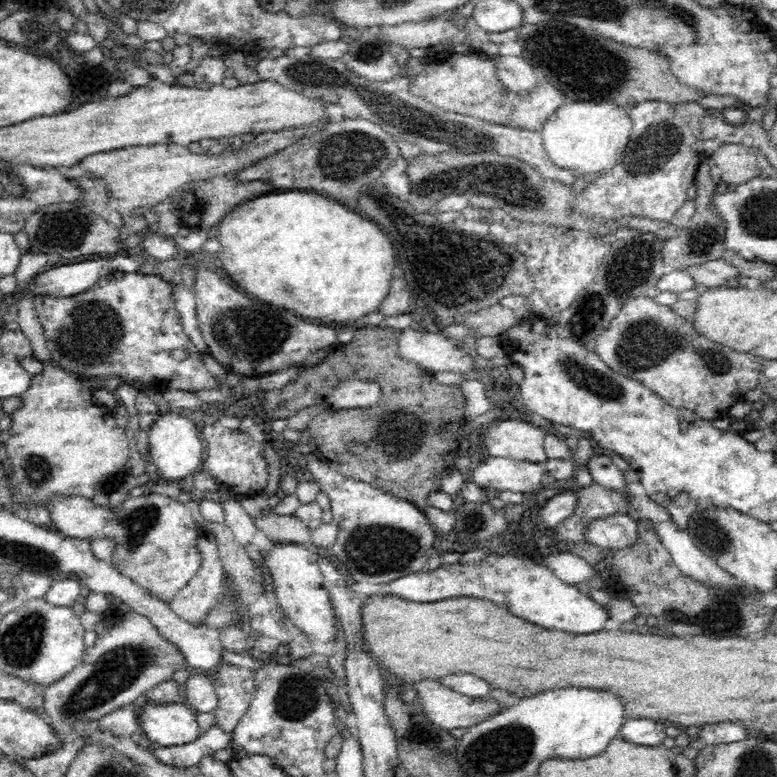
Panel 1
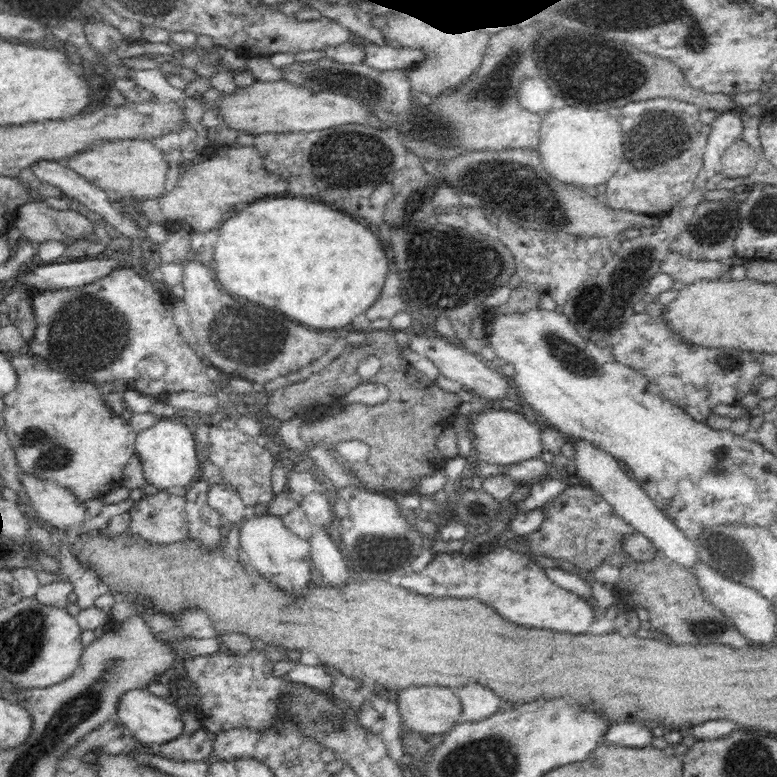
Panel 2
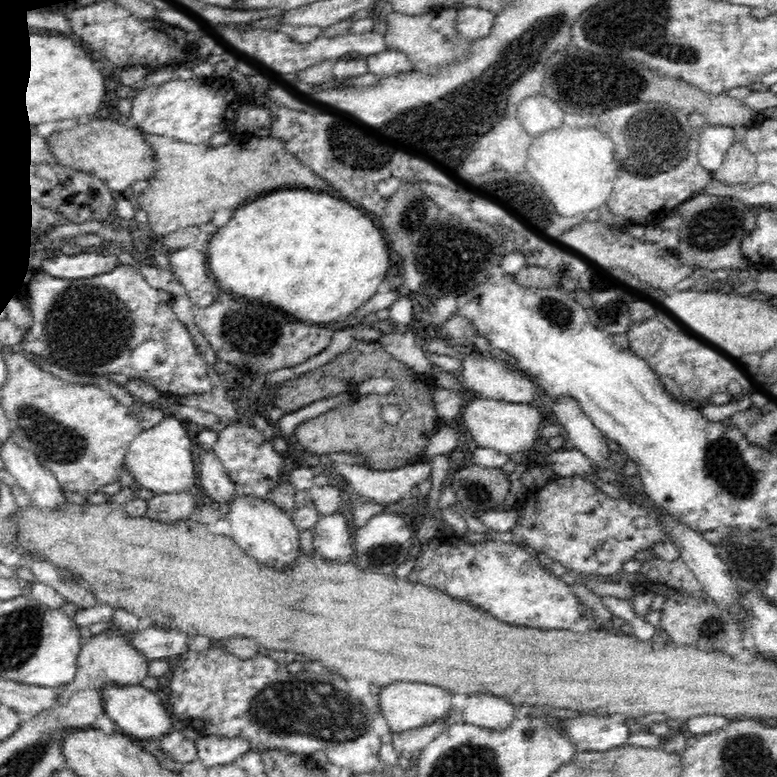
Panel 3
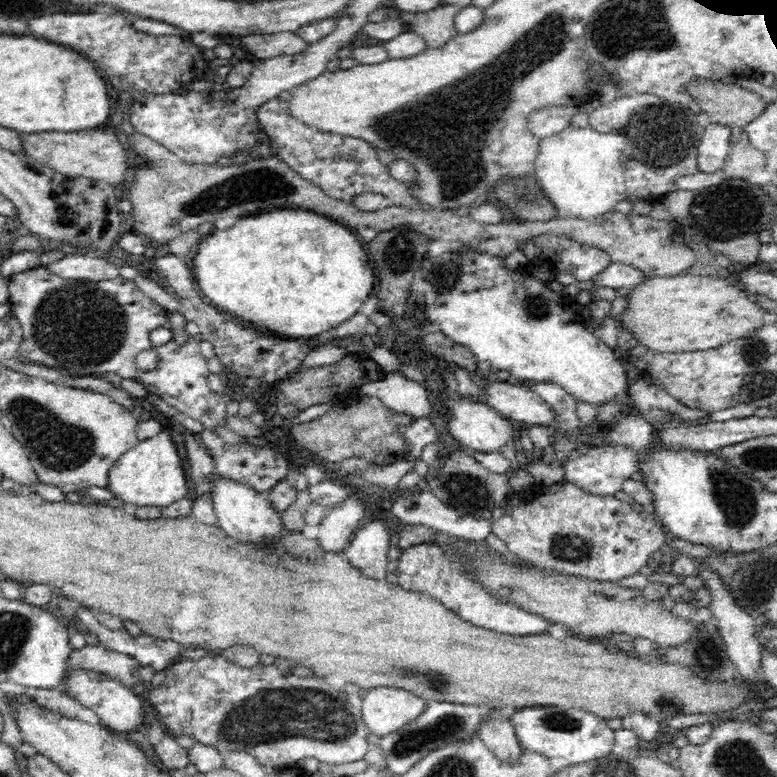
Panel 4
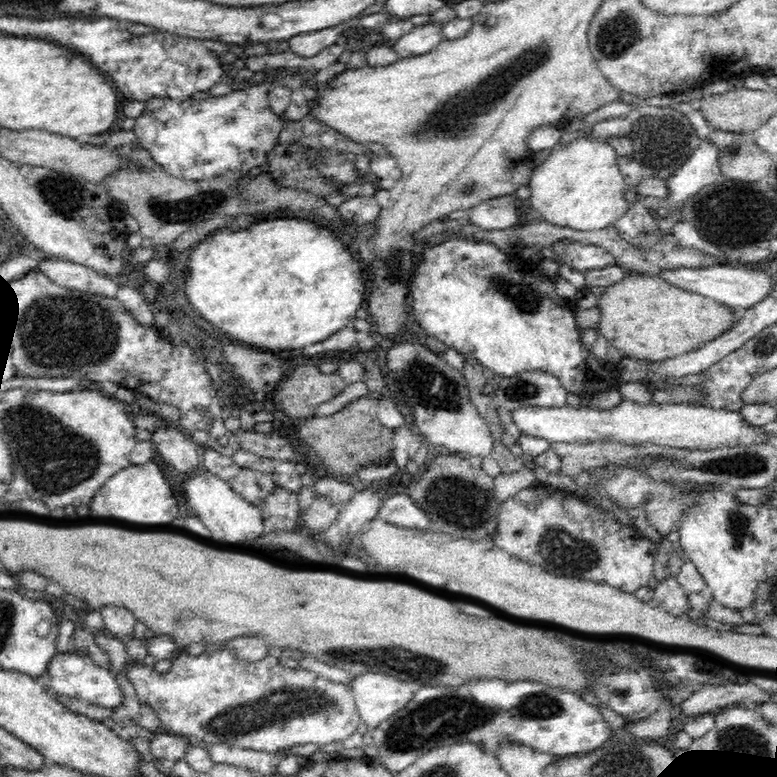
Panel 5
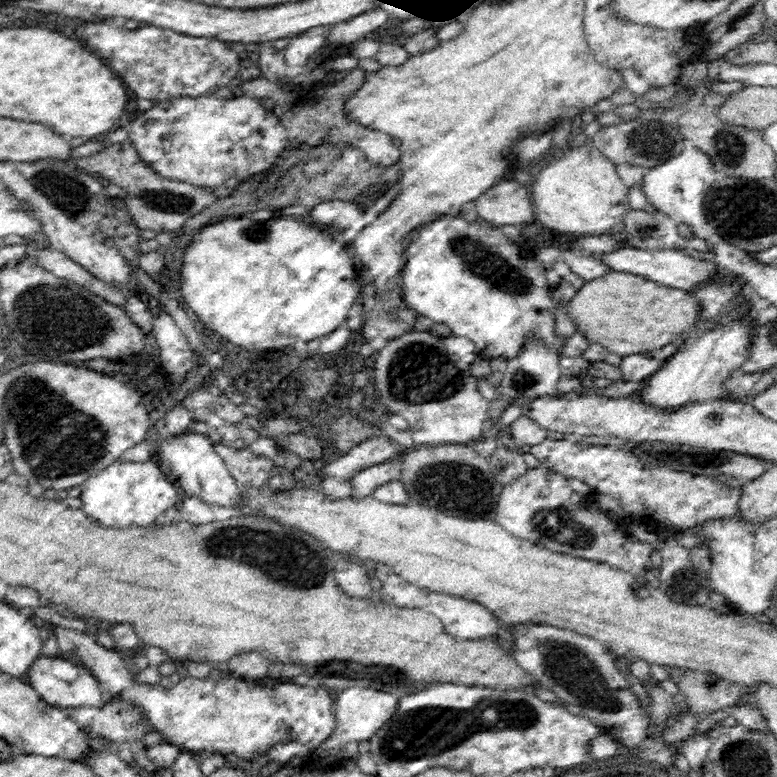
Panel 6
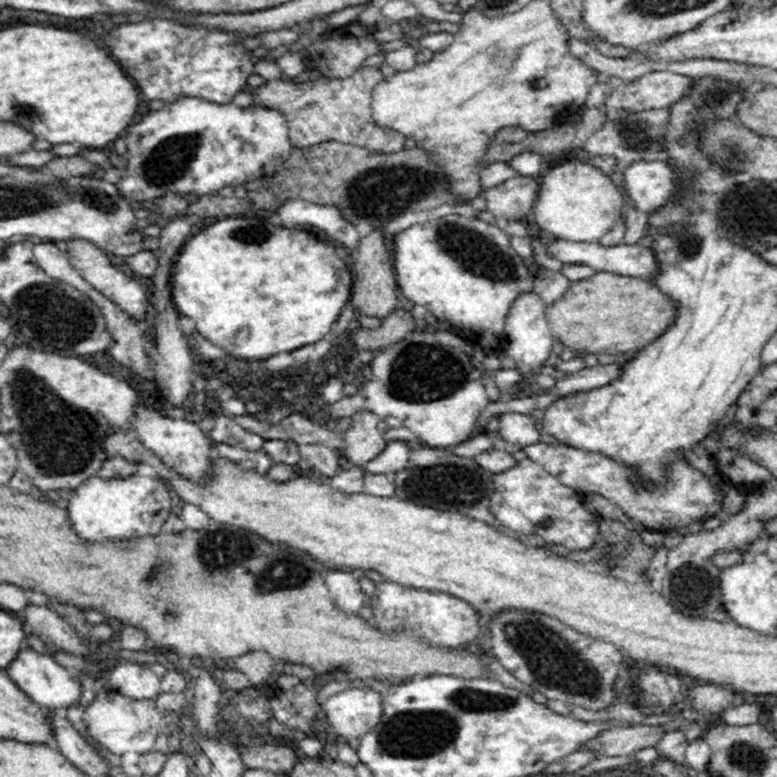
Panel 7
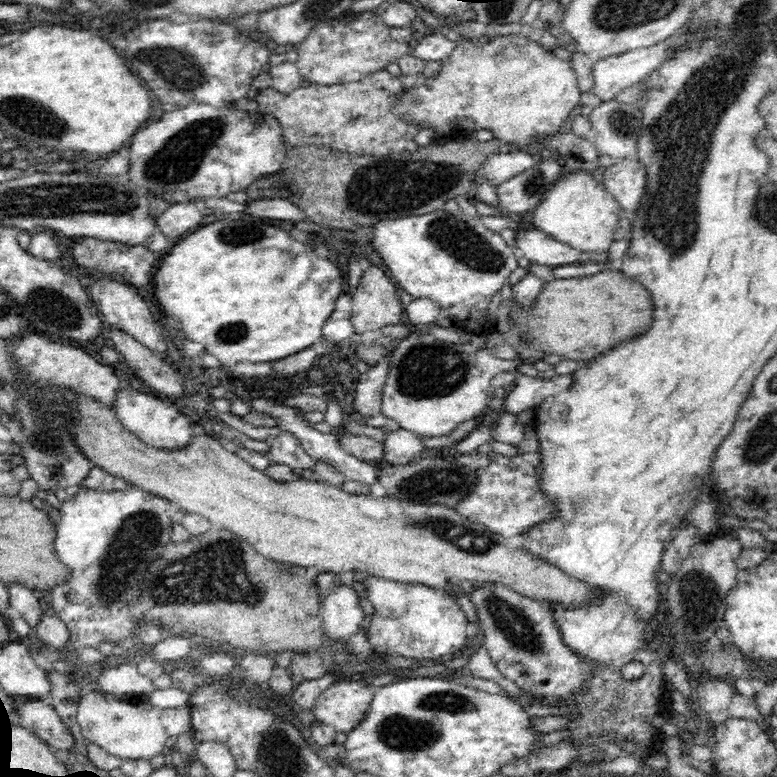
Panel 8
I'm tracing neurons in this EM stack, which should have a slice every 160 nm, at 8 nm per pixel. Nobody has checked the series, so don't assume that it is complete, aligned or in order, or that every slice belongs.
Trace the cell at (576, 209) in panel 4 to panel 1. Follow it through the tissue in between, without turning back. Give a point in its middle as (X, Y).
(586, 138)

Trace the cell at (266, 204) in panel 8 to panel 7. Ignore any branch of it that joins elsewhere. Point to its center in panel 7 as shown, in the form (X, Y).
(294, 214)

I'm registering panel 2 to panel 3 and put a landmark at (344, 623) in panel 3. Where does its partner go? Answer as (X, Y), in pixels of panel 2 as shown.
(342, 626)

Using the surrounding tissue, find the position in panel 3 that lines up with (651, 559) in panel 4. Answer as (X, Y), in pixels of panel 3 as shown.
(656, 552)

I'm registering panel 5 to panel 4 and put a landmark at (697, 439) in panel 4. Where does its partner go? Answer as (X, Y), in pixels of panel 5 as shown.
(696, 446)

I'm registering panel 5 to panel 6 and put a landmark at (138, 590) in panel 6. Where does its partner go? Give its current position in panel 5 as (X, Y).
(141, 576)

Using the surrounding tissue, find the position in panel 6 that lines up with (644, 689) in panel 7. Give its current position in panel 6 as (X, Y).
(644, 689)

